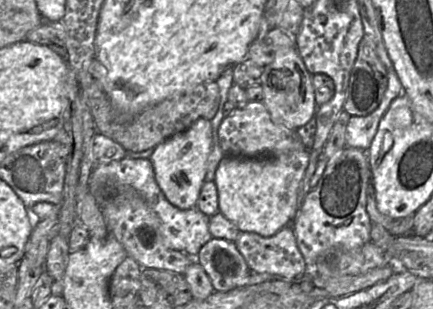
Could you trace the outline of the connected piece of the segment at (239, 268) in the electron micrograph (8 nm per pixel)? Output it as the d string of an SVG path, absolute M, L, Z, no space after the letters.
M212 237L201 247L195 260L203 267L217 292L228 292L247 283L249 268L234 242Z

